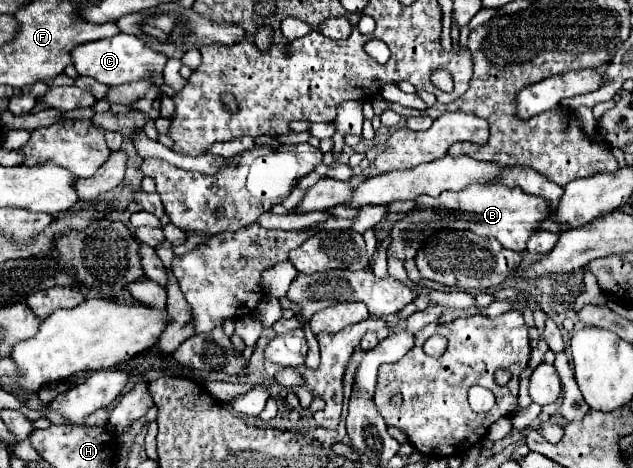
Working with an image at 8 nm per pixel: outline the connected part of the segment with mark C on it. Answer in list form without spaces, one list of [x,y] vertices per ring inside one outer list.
[[[116,34],[108,40],[80,44],[72,50],[70,58],[72,58],[72,64],[78,72],[78,76],[96,78],[98,82],[102,82],[106,86],[118,86],[118,84],[126,84],[132,80],[140,80],[140,78],[148,76],[150,70],[162,66],[162,62],[164,62],[162,54],[150,50],[140,38],[130,36],[130,34]]]

